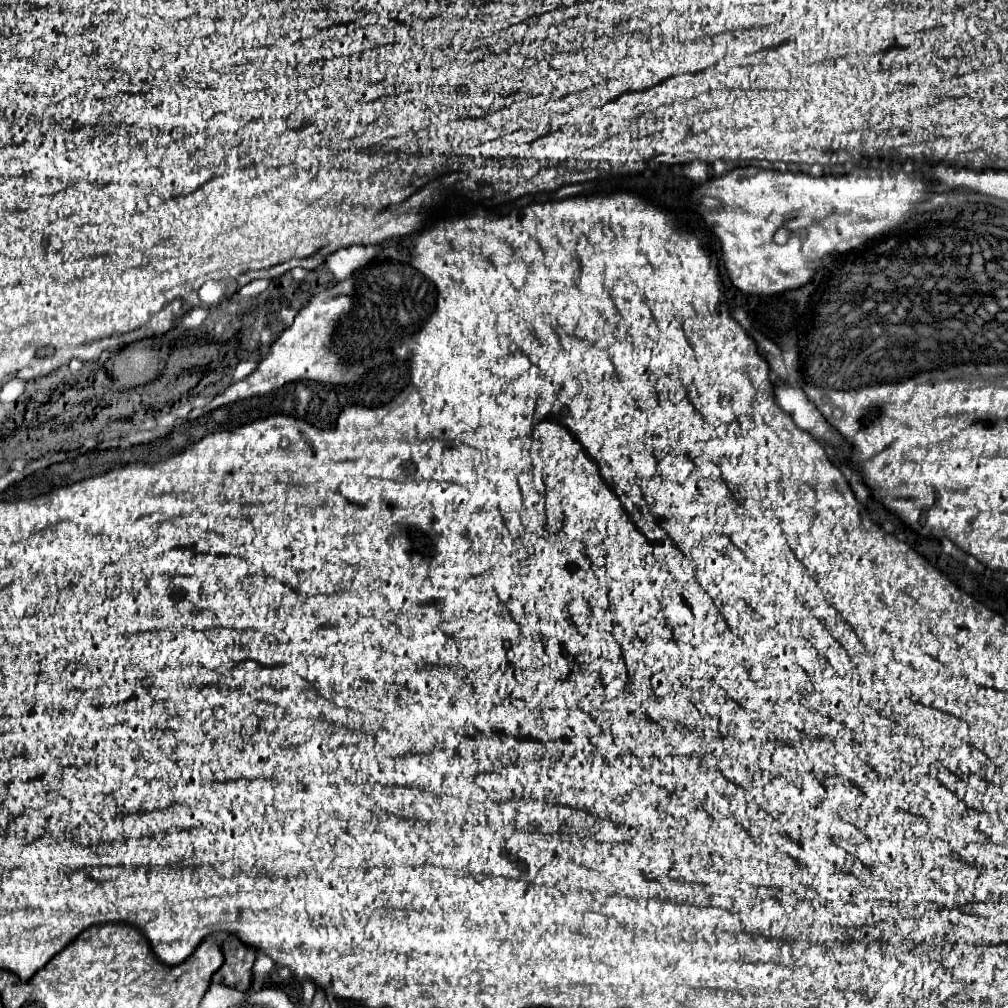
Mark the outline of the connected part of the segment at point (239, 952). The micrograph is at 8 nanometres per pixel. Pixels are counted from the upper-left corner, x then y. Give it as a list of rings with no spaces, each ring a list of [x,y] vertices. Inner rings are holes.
[[[228,936],[222,944],[224,964],[214,974],[212,982],[222,982],[236,990],[250,990],[252,984],[252,966],[256,962],[256,948],[244,944],[236,936]]]

